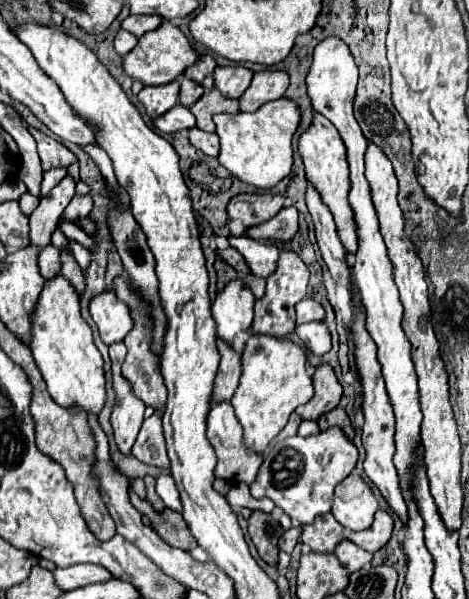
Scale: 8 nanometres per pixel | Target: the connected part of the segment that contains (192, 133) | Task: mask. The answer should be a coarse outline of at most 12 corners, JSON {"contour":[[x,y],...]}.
{"contour":[[197,127],[189,129],[189,141],[209,157],[219,153],[219,137]]}

